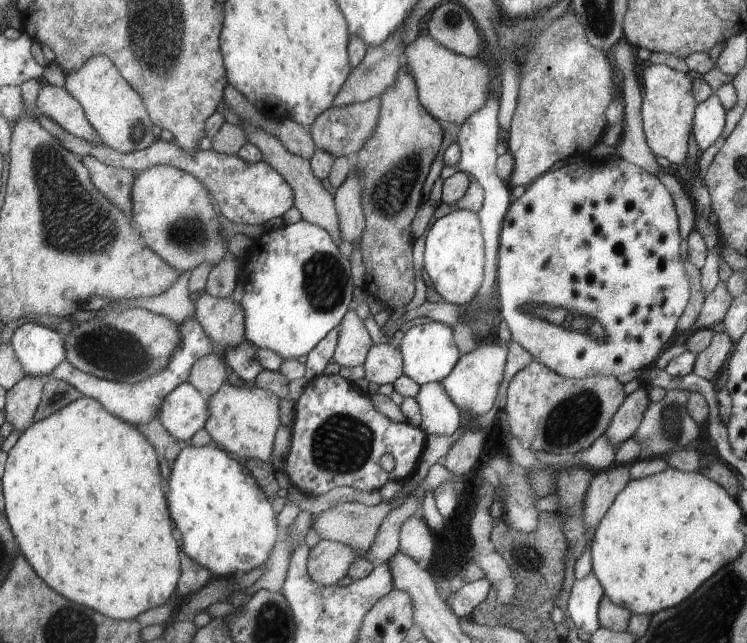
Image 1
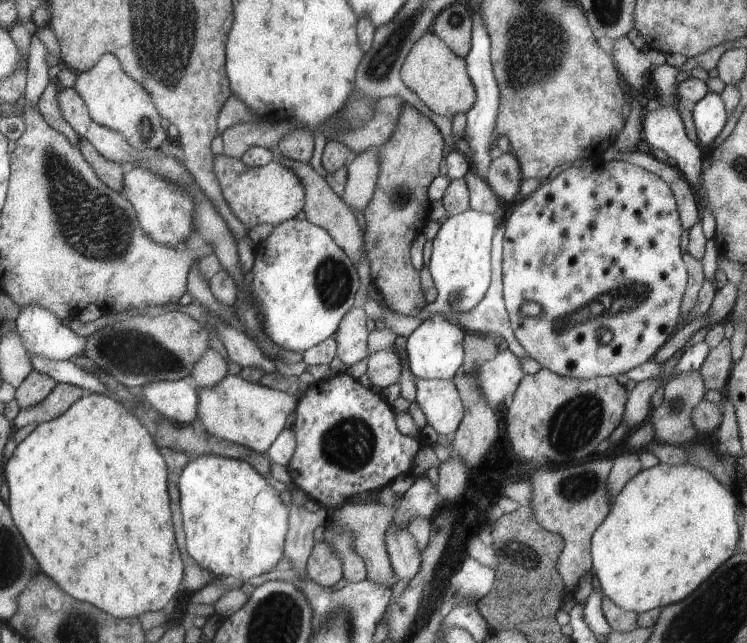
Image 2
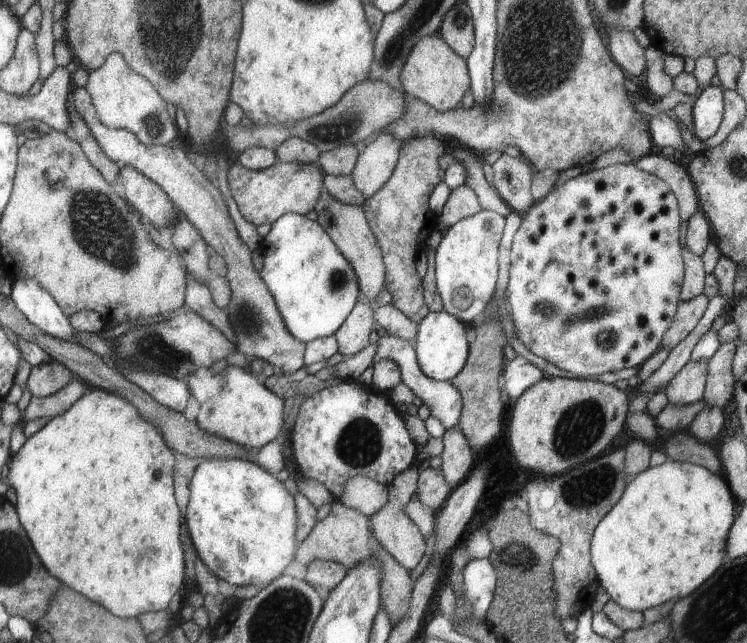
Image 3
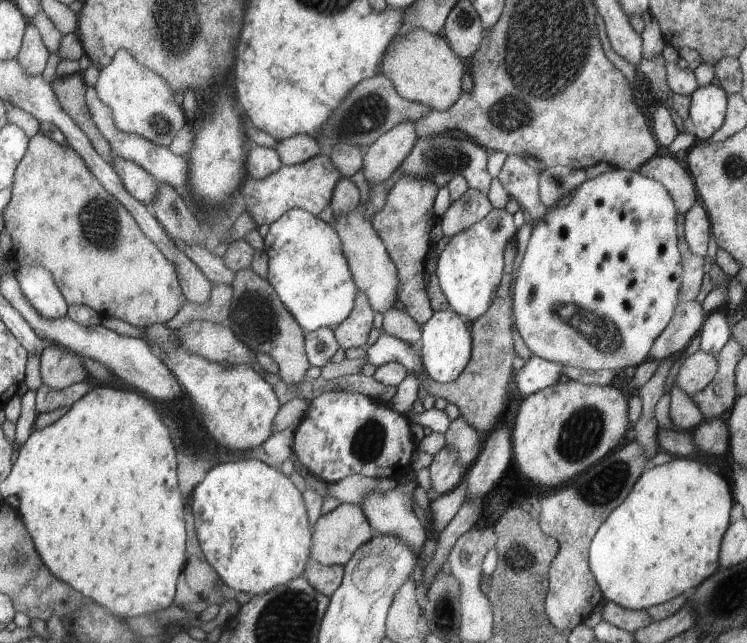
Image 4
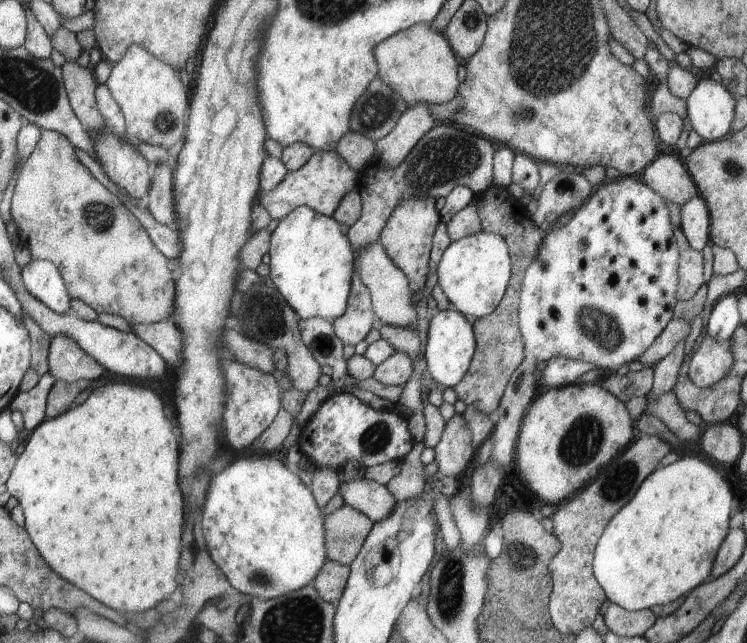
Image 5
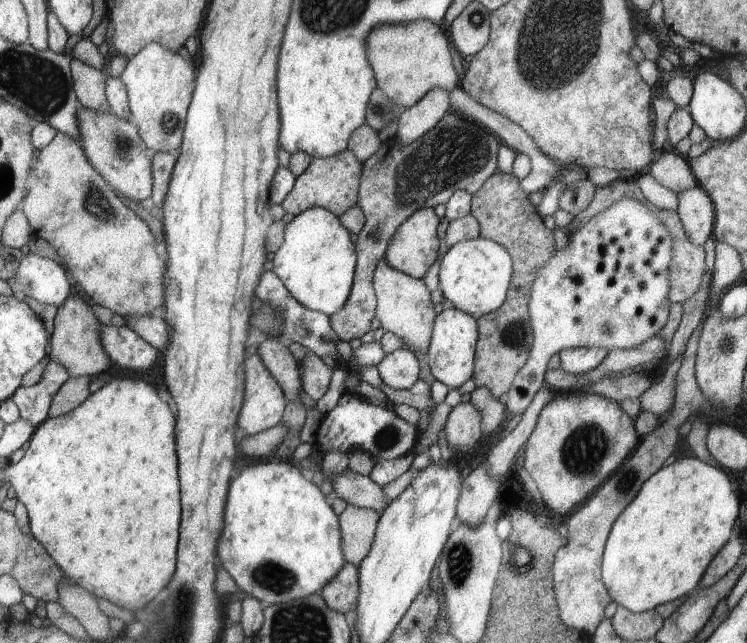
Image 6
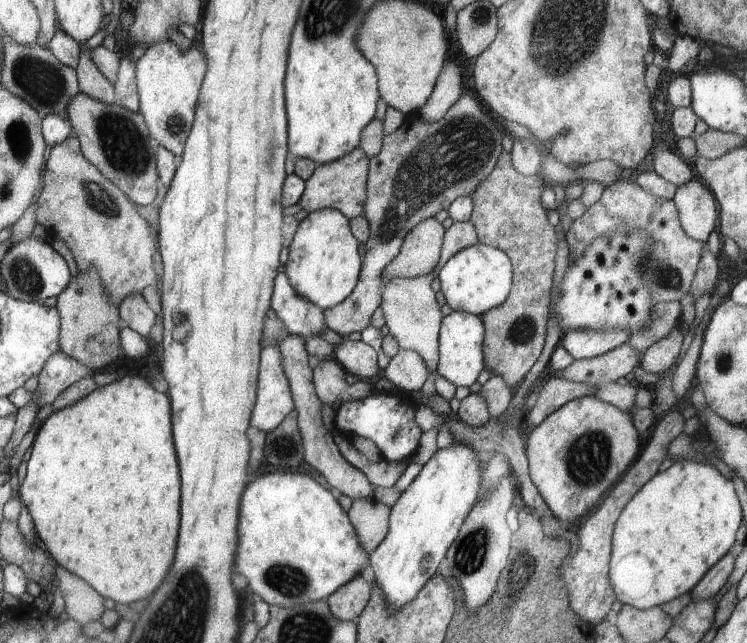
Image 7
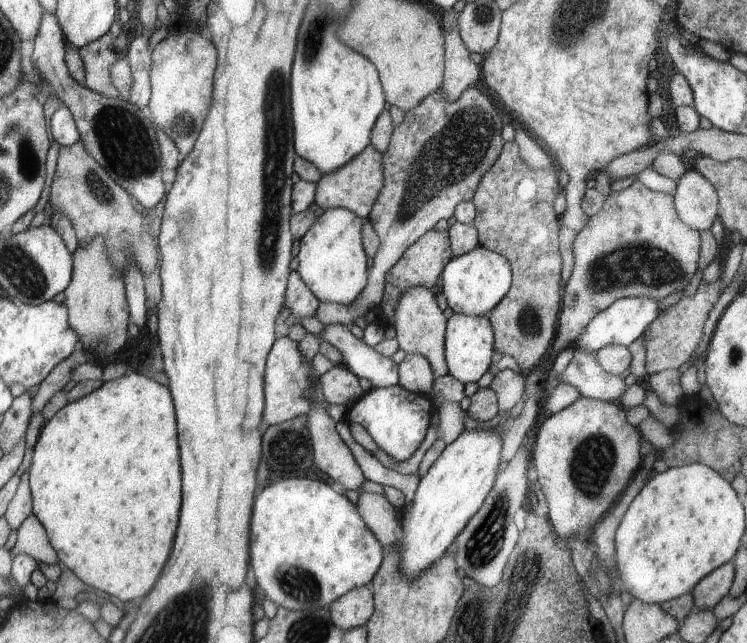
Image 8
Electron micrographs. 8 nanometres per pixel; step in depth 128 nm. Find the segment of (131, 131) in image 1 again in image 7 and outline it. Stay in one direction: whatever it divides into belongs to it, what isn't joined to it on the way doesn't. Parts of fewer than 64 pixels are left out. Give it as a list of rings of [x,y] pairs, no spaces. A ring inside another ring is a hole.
[[[165,38],[149,45],[141,58],[135,59],[135,86],[137,86],[138,112],[146,122],[151,136],[159,142],[159,146],[179,156],[183,152],[183,142],[187,138],[187,130],[194,122],[195,103],[198,102],[199,88],[202,87],[203,76],[207,72],[207,60],[197,47],[190,46],[179,50],[179,47]]]

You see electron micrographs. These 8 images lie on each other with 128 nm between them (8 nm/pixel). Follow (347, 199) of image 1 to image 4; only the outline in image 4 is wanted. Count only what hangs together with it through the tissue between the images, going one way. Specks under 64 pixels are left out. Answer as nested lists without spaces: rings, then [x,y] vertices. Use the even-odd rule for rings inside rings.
[[[399,122],[364,148],[361,172],[366,182],[379,184],[401,164],[416,141],[413,122]]]

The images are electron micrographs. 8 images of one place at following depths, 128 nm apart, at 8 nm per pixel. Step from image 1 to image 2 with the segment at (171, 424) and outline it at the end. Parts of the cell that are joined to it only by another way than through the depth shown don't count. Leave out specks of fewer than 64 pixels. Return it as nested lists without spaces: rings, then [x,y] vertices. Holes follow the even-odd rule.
[[[188,379],[149,382],[138,392],[173,426],[187,426],[196,418],[197,391]]]

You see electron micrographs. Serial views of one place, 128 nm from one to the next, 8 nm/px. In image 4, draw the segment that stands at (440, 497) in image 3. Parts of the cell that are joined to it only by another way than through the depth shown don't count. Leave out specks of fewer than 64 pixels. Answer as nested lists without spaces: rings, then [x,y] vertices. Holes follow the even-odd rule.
[[[443,446],[439,452],[432,455],[428,466],[430,489],[437,494],[446,494],[452,491],[462,481],[464,471],[457,460],[455,450]]]

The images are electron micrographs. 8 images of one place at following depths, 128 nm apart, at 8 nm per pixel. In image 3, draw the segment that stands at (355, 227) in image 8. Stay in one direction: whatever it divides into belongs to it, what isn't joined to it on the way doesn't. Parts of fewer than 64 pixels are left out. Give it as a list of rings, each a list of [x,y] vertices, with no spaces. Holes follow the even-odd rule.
[[[293,212],[281,215],[270,224],[270,230],[260,240],[259,251],[263,256],[263,265],[258,274],[274,297],[287,332],[291,332],[295,340],[309,342],[315,338],[332,335],[342,326],[354,308],[355,296],[359,292],[358,280],[354,270],[351,270],[350,261],[335,248],[334,241],[322,225],[311,222],[305,215]]]

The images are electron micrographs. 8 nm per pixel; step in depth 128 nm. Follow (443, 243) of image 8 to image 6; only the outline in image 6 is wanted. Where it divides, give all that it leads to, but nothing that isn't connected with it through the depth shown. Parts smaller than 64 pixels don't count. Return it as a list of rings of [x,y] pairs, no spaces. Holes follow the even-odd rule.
[[[421,208],[421,210],[413,212],[411,216],[407,216],[407,220],[403,220],[399,224],[398,230],[391,236],[391,242],[386,248],[384,258],[387,266],[414,278],[422,278],[423,274],[427,272],[427,268],[437,258],[437,254],[435,254],[437,246],[439,246],[437,224],[439,224],[439,218],[435,216],[433,208]]]

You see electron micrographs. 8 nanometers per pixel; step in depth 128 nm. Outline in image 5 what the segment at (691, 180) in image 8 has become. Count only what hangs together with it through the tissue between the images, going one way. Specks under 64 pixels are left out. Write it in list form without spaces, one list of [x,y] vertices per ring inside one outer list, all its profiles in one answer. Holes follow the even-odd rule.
[[[699,196],[680,206],[680,228],[692,249],[701,251],[709,240],[709,214],[706,202]]]

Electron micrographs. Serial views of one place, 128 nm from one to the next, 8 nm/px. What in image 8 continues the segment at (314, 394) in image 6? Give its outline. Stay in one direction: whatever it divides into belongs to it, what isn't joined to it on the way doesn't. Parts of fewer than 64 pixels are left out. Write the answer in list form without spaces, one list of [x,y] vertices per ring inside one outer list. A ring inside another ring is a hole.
[[[332,366],[325,374],[318,377],[322,398],[329,406],[345,405],[351,407],[357,400],[362,399],[363,390],[357,384],[357,378],[350,370],[341,366]]]

